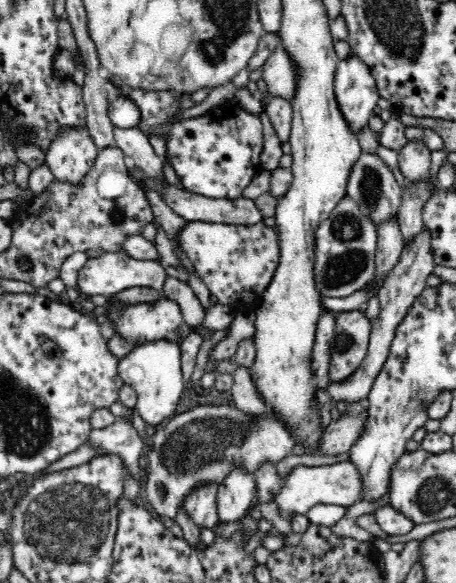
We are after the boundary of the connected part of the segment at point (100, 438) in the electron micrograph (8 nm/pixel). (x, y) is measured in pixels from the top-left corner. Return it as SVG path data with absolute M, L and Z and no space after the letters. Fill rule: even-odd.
M117 418L107 428L92 428L84 444L89 445L97 454L118 454L126 464L129 464L133 479L138 480L139 458L147 445L143 443L141 436L133 429L131 423Z

